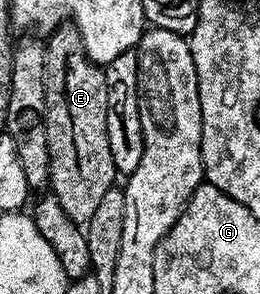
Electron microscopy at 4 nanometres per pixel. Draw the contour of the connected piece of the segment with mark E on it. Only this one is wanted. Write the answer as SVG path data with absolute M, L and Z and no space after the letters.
M65 21L50 31L45 45L44 124L47 125L48 154L51 161L49 190L57 196L61 208L65 208L65 213L69 215L69 220L85 224L93 216L93 211L101 205L105 192L116 185L115 178L117 179L107 135L107 75L104 67L87 55L85 44L70 21Z

